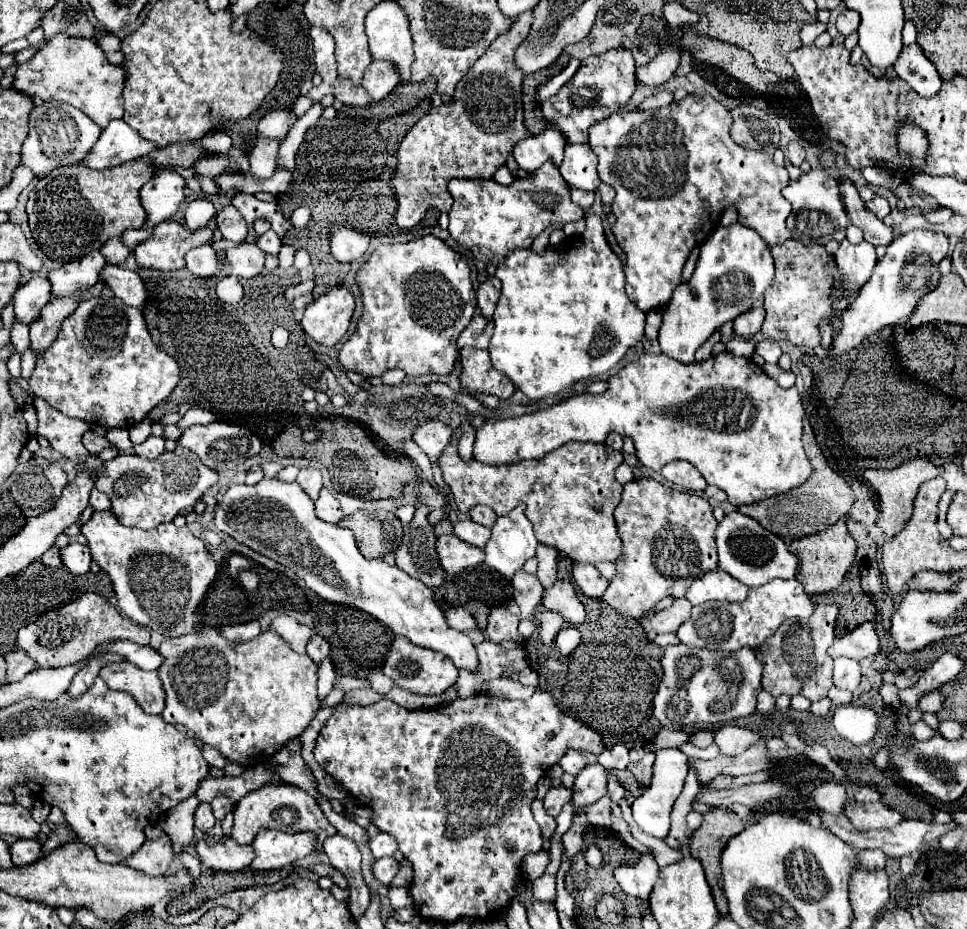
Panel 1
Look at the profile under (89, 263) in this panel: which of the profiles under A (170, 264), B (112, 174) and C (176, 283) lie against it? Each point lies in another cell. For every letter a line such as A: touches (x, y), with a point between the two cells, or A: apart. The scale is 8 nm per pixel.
A: apart
B: touches (81, 257)
C: apart

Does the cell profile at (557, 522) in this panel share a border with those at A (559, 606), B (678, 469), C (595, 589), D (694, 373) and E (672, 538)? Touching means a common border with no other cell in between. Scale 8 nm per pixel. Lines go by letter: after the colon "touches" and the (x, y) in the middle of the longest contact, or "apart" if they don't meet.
A: touches (567, 556)
B: apart
C: touches (584, 562)
D: touches (538, 459)
E: touches (616, 525)

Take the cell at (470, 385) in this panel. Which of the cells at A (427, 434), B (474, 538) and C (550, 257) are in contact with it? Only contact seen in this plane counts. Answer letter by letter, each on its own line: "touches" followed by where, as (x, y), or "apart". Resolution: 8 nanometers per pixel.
A: apart
B: apart
C: touches (499, 371)

